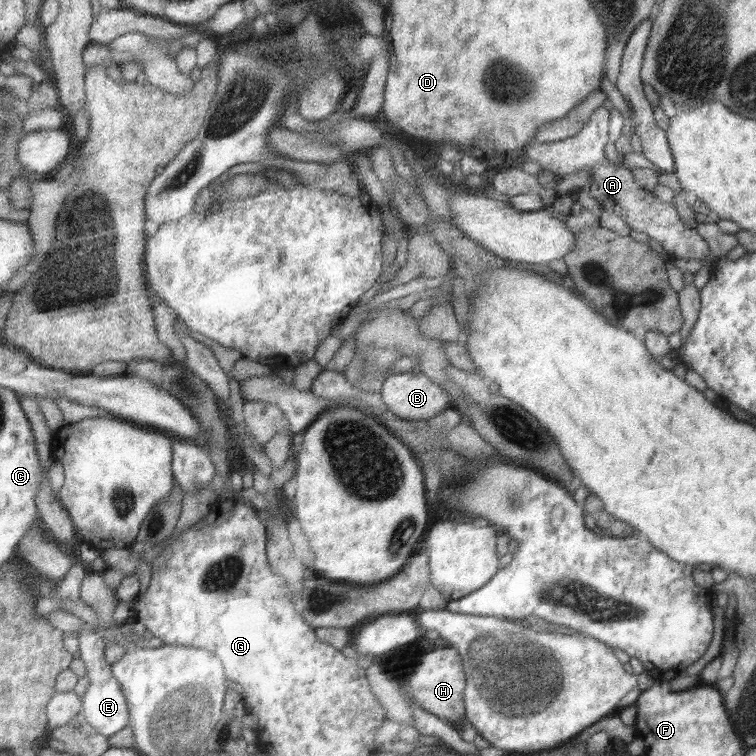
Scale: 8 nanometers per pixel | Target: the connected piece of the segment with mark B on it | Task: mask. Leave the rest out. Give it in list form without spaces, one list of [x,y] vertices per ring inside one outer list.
[[[423,372],[391,375],[382,392],[386,405],[402,419],[428,420],[453,406],[448,391]]]

